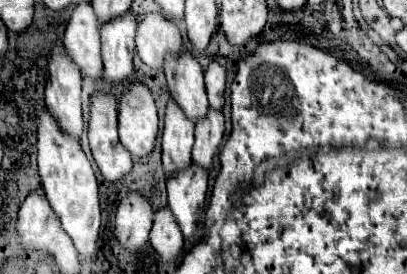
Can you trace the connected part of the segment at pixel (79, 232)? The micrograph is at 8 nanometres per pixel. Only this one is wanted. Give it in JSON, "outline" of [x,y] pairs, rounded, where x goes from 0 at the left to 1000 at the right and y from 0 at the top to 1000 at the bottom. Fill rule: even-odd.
{"outline":[[[106,398],[91,420],[91,558],[96,558],[96,639],[111,690],[111,712],[140,777],[160,850],[179,872],[184,909],[199,938],[214,938],[233,916],[233,887],[243,865],[248,763],[243,763],[243,675],[233,653],[233,624],[209,573],[194,507],[179,493],[160,493],[150,464],[140,464],[140,434]]]}

